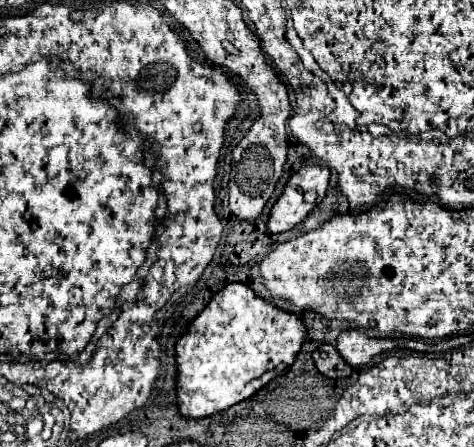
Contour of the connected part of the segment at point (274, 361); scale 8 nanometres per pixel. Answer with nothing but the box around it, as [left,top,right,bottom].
[176,284,306,420]

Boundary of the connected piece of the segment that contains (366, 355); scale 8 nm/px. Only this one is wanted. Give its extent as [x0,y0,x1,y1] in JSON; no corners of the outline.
[336,330,394,366]

